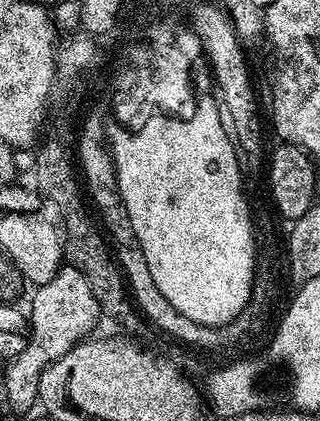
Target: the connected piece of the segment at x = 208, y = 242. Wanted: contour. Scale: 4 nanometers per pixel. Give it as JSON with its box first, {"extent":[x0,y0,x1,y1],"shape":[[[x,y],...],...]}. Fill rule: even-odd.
{"extent":[107,102,258,328],"shape":[[[198,102],[195,114],[189,123],[169,123],[169,127],[163,133],[138,133],[135,137],[130,137],[127,133],[121,133],[115,129],[108,129],[107,142],[109,150],[113,152],[113,164],[117,174],[117,184],[123,205],[127,209],[127,217],[131,221],[131,229],[136,246],[141,246],[140,258],[151,269],[151,281],[155,281],[155,289],[183,313],[183,317],[191,317],[204,327],[219,328],[227,327],[249,303],[252,289],[253,271],[256,269],[258,245],[255,242],[255,230],[251,218],[251,207],[245,204],[245,191],[243,180],[239,171],[239,164],[235,159],[235,152],[231,149],[230,141],[227,141],[227,134],[223,131],[223,126],[219,119],[219,109],[216,102]]]}

